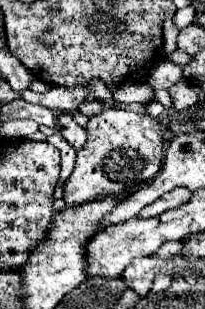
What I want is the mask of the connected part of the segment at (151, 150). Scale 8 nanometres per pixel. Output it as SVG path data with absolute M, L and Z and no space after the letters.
M121 108L105 110L99 116L89 118L87 144L77 152L75 170L65 182L63 200L67 204L85 204L105 196L127 194L129 190L151 182L161 168L163 136L159 120Z

